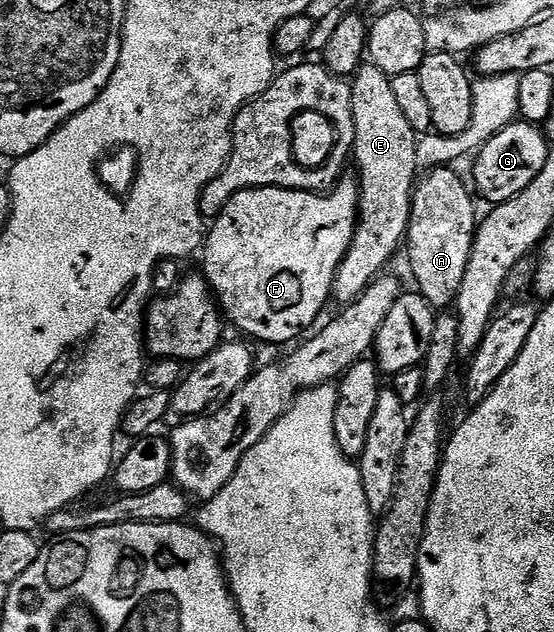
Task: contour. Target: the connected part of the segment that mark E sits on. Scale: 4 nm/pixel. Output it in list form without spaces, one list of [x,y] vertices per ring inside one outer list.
[[[370,62],[361,64],[360,69],[356,71],[355,76],[351,77],[350,80],[352,86],[352,117],[354,118],[354,161],[360,167],[360,176],[358,175],[358,183],[360,186],[360,206],[358,209],[358,223],[356,226],[356,234],[352,239],[352,245],[350,250],[344,256],[344,261],[340,264],[340,269],[336,271],[336,281],[332,283],[332,296],[335,299],[348,300],[344,302],[355,302],[372,287],[374,281],[377,279],[376,276],[388,263],[392,260],[392,255],[396,251],[401,251],[402,245],[405,243],[408,235],[408,223],[412,217],[412,194],[418,183],[418,165],[416,163],[416,141],[418,134],[410,126],[410,122],[406,122],[406,116],[402,114],[402,110],[398,107],[398,98],[394,98],[394,90],[392,89],[392,82],[389,76],[382,74],[382,70],[378,70],[378,66],[374,66]]]

